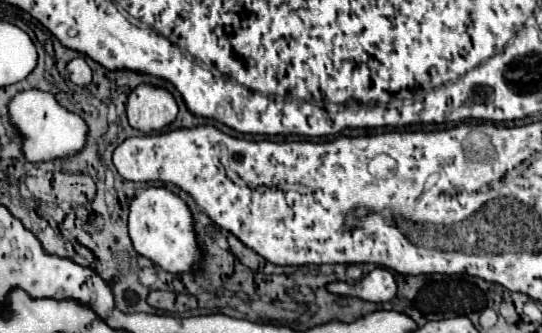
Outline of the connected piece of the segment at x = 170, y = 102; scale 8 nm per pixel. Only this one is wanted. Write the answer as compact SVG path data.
M139 84L127 98L127 120L137 130L161 130L177 116L177 104L167 88Z

